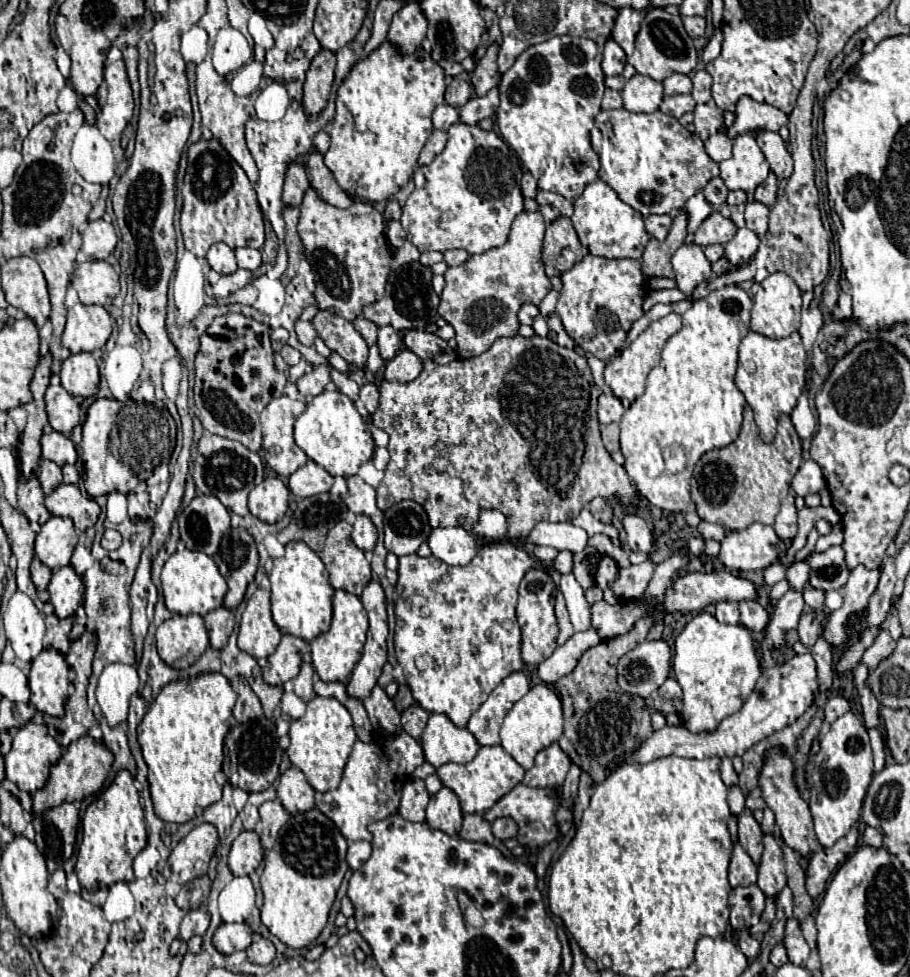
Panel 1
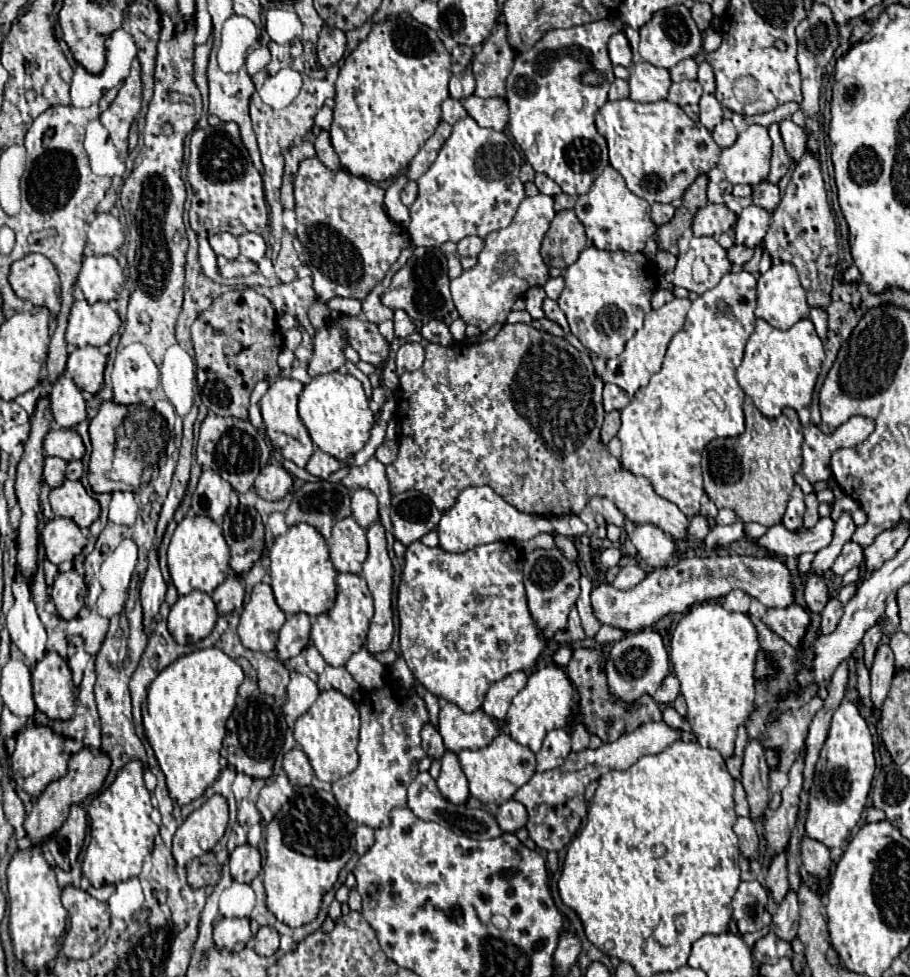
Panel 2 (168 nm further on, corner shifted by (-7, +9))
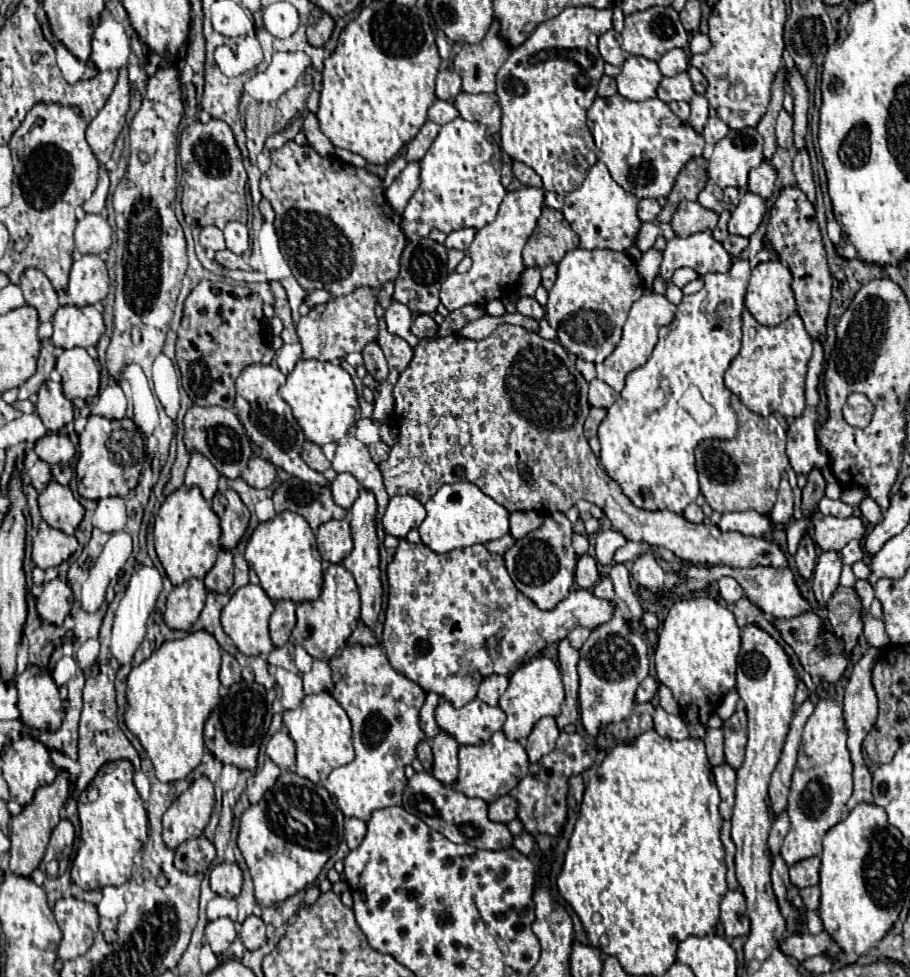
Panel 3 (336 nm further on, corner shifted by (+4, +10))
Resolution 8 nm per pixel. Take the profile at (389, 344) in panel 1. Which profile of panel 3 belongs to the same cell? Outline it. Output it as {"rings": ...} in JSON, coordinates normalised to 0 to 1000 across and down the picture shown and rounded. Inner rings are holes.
{"rings":[[[432,309],[425,317],[423,317],[423,330],[430,342],[447,348],[452,354],[458,354],[460,346],[452,342],[452,319],[449,315],[445,315],[438,309]]]}

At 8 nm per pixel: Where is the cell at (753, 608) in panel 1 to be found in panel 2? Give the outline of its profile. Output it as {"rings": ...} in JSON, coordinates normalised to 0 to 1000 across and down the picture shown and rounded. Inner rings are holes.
{"rings":[[[870,619],[864,623],[844,623],[844,629],[837,636],[870,662],[879,664],[886,644],[890,640],[890,627],[879,619]]]}

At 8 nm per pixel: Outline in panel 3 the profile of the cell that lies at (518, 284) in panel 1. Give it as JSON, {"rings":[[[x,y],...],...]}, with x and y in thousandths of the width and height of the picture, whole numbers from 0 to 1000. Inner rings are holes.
{"rings":[[[575,190],[566,197],[557,197],[555,205],[551,207],[546,223],[542,227],[533,229],[529,235],[524,235],[522,246],[518,248],[518,252],[513,256],[520,266],[518,276],[511,280],[496,278],[485,293],[485,309],[493,319],[498,319],[507,313],[513,313],[513,311],[533,313],[540,307],[555,305],[566,297],[564,289],[570,289],[570,285],[577,276],[573,256],[588,235],[590,223],[595,221],[595,213],[597,213],[597,194],[595,192]]]}

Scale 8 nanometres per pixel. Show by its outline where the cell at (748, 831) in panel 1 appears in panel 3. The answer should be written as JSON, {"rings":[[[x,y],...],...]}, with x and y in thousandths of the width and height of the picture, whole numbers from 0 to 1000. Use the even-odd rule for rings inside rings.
{"rings":[[[810,727],[801,739],[795,741],[797,747],[797,780],[810,788],[819,778],[821,762],[821,733],[816,727]]]}

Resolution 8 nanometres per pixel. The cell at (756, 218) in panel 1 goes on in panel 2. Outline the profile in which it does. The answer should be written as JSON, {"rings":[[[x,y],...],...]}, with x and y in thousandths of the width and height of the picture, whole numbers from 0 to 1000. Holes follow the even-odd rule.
{"rings":[[[837,185],[829,198],[826,198],[826,204],[833,212],[840,212],[844,216],[851,216],[857,208],[857,195],[855,195],[855,189],[846,187],[846,185]]]}

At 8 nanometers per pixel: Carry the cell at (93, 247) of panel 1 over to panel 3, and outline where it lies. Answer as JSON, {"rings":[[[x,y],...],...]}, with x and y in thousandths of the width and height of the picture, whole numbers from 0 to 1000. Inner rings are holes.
{"rings":[[[93,219],[82,233],[82,252],[89,260],[113,260],[120,256],[124,235],[109,219]]]}

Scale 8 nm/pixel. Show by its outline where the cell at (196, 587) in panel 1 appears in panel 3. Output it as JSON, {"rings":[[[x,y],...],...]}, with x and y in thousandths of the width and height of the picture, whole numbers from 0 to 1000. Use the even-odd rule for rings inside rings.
{"rings":[[[197,499],[181,510],[170,530],[170,563],[179,577],[179,583],[190,600],[201,598],[208,592],[223,594],[234,581],[241,567],[243,540],[230,514],[223,512],[216,499]]]}

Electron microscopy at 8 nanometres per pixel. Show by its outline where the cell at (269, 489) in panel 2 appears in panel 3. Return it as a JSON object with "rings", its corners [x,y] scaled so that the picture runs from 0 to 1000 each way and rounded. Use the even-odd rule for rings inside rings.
{"rings":[[[287,467],[276,469],[271,481],[265,485],[265,489],[278,499],[296,499],[302,493],[302,487],[304,487],[302,477]]]}

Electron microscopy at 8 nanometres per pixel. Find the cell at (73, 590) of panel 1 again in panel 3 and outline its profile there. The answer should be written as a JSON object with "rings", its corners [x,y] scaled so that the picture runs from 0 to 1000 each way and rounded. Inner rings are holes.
{"rings":[[[60,592],[47,598],[47,606],[41,612],[41,626],[45,635],[67,641],[78,624],[78,618],[80,618],[80,606],[76,598]]]}

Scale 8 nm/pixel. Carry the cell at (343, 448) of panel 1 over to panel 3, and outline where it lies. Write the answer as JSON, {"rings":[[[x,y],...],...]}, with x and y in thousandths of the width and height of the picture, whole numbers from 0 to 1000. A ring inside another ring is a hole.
{"rings":[[[331,368],[318,383],[315,391],[307,397],[307,405],[320,416],[324,430],[329,432],[337,450],[348,456],[373,452],[381,446],[384,438],[392,430],[392,401],[386,385],[366,371],[351,368]]]}

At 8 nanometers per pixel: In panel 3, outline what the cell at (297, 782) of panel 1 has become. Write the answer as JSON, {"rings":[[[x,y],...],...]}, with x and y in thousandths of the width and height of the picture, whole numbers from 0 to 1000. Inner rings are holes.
{"rings":[[[315,747],[304,749],[296,762],[293,762],[293,774],[309,786],[309,788],[320,788],[324,784],[324,762],[318,755]]]}

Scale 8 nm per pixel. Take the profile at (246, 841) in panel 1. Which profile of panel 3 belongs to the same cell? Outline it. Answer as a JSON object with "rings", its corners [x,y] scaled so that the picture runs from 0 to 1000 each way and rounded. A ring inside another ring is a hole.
{"rings":[[[243,882],[238,888],[232,890],[230,899],[232,899],[232,911],[241,917],[258,919],[260,913],[265,913],[267,893],[260,886],[260,882]]]}

